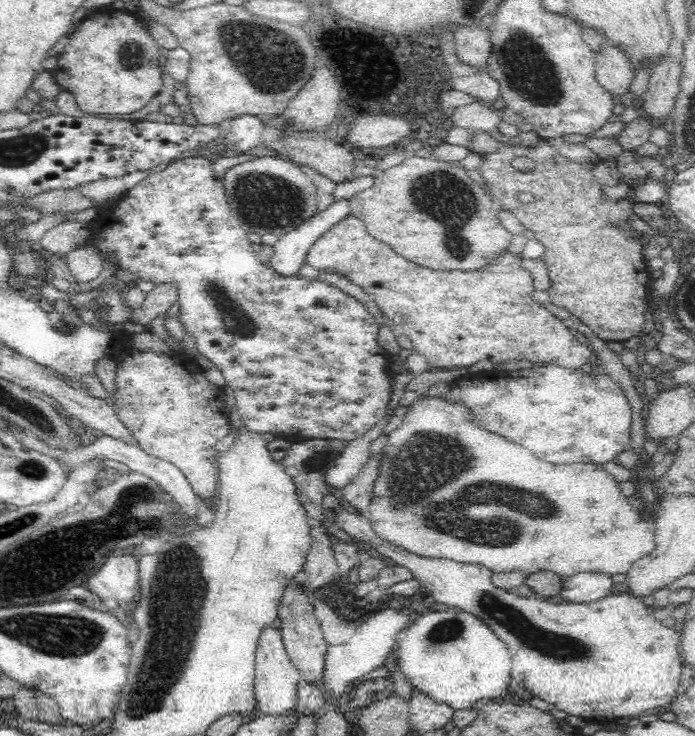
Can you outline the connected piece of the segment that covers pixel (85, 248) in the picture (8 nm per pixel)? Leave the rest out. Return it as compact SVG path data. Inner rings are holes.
M90 242L62 254L62 257L68 265L70 276L76 283L84 282L86 284L86 282L94 280L102 270L101 251Z

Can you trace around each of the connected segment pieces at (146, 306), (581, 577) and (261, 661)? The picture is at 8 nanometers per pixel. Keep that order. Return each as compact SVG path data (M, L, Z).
M175 280L170 282L158 282L154 288L147 292L143 305L134 310L131 320L141 325L147 325L153 318L160 316L179 299L179 286Z
M578 572L564 579L561 597L566 602L594 602L612 594L614 583L610 573Z
M275 624L263 625L258 630L258 640L255 648L255 678L254 690L257 700L257 713L264 714L282 714L294 706L294 692L296 692L296 683L300 680L298 669L289 662L280 631Z

